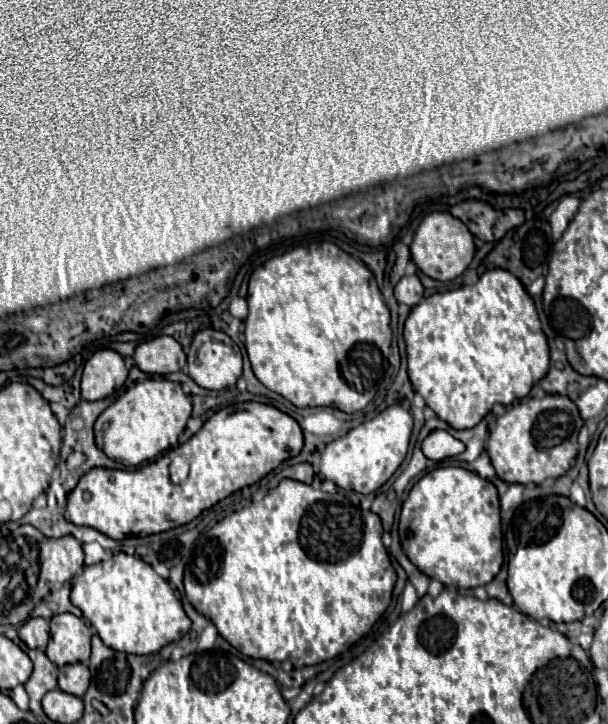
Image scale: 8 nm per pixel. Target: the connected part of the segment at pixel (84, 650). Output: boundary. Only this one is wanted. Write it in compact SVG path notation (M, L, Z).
M55 614L51 618L51 640L45 650L47 658L57 664L89 664L91 630L73 614Z

